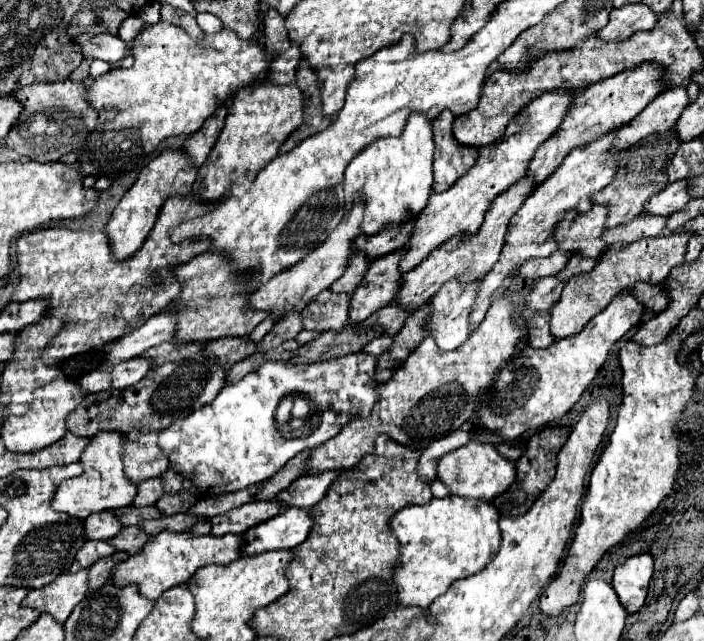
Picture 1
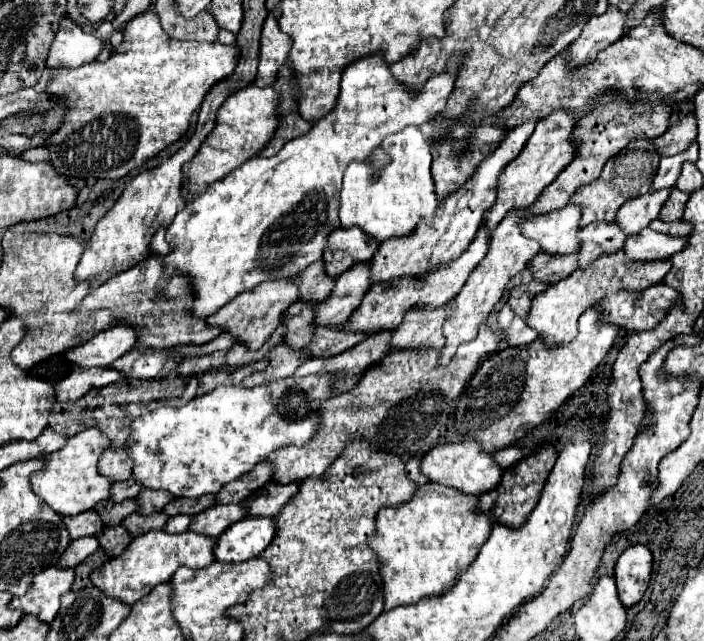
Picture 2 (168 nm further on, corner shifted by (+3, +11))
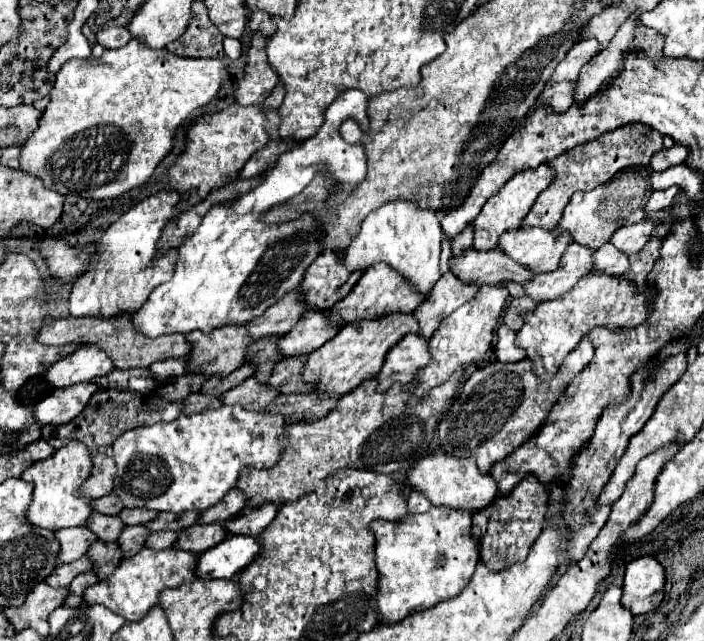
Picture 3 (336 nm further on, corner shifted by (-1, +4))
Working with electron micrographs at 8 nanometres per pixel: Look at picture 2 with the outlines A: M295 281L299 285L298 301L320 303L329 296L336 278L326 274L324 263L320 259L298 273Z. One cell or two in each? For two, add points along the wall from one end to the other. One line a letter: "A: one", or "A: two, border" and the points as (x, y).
A: one

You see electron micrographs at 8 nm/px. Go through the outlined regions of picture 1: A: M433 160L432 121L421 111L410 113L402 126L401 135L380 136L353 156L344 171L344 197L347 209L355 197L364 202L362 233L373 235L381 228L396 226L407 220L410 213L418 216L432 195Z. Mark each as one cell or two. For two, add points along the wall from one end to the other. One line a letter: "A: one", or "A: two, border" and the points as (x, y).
A: one

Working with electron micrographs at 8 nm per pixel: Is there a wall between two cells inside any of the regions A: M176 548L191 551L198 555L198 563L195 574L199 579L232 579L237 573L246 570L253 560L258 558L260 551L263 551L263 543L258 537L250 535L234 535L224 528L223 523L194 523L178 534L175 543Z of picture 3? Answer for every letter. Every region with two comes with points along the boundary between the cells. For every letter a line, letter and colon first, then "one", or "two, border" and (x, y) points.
A: two, border (228, 533), (216, 545), (211, 546), (198, 556)

